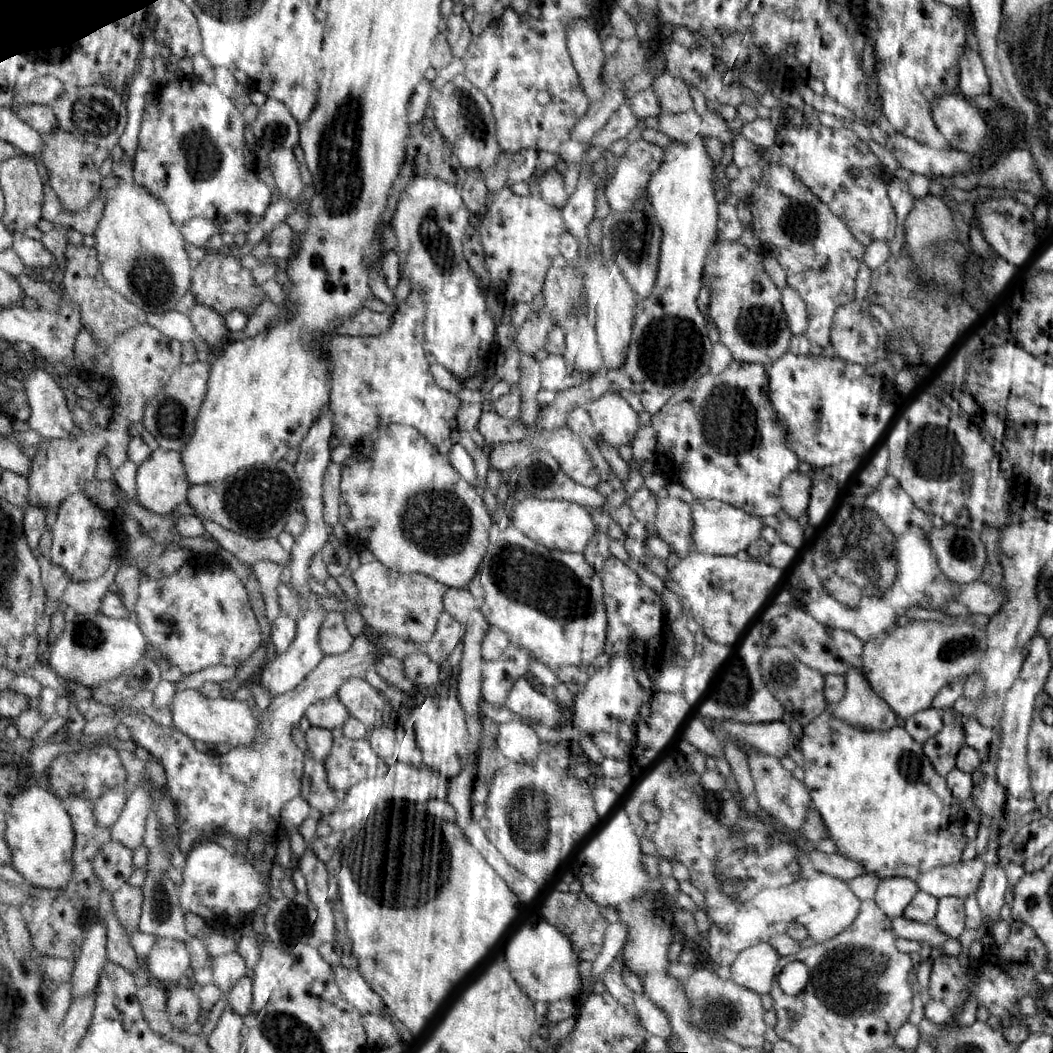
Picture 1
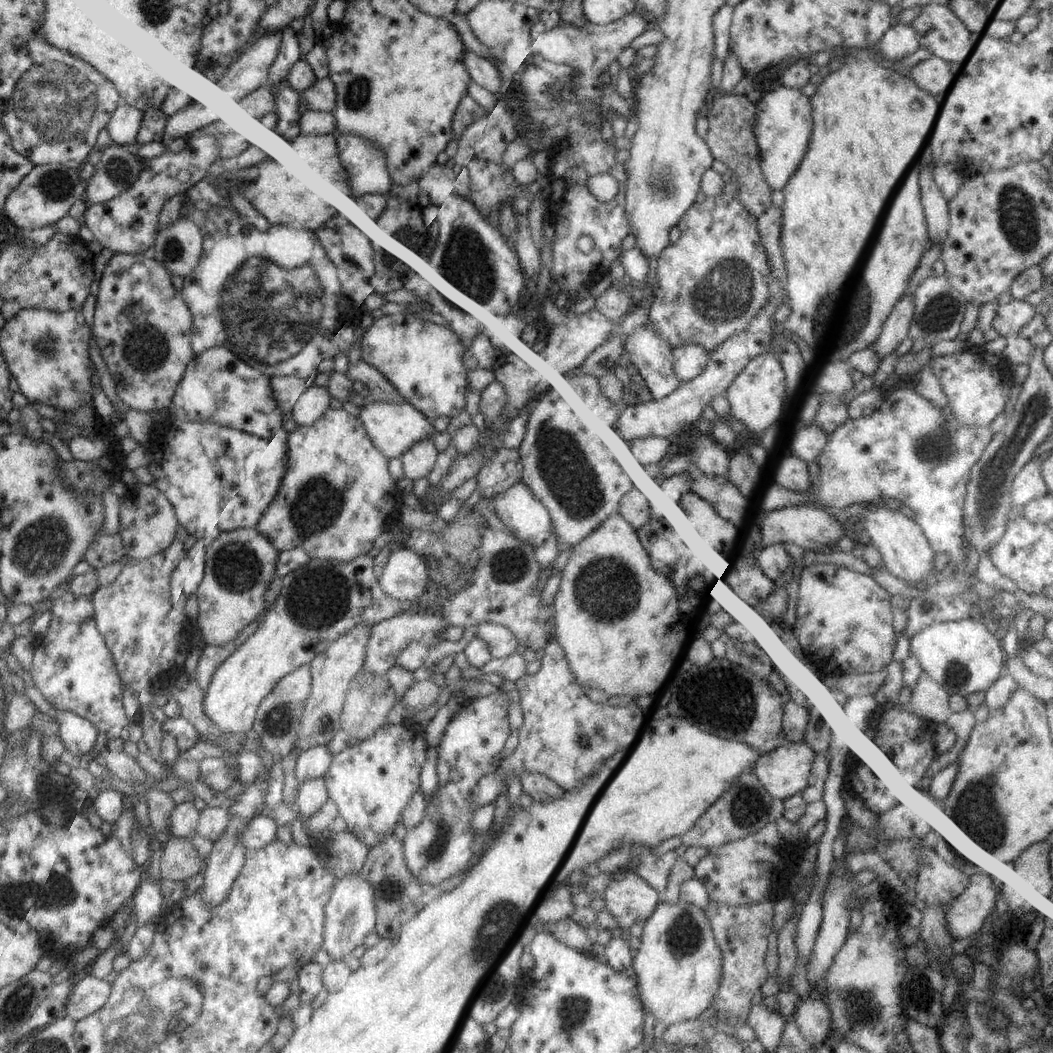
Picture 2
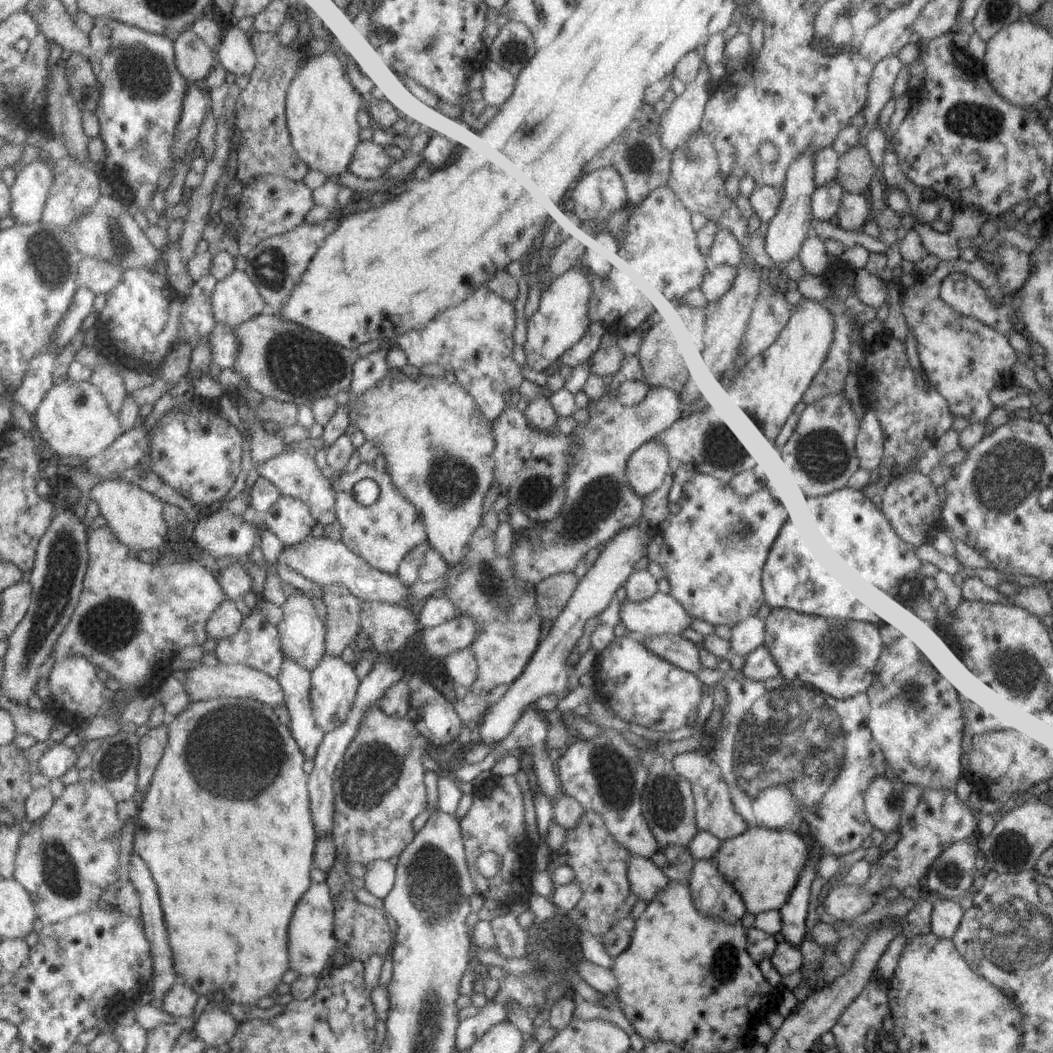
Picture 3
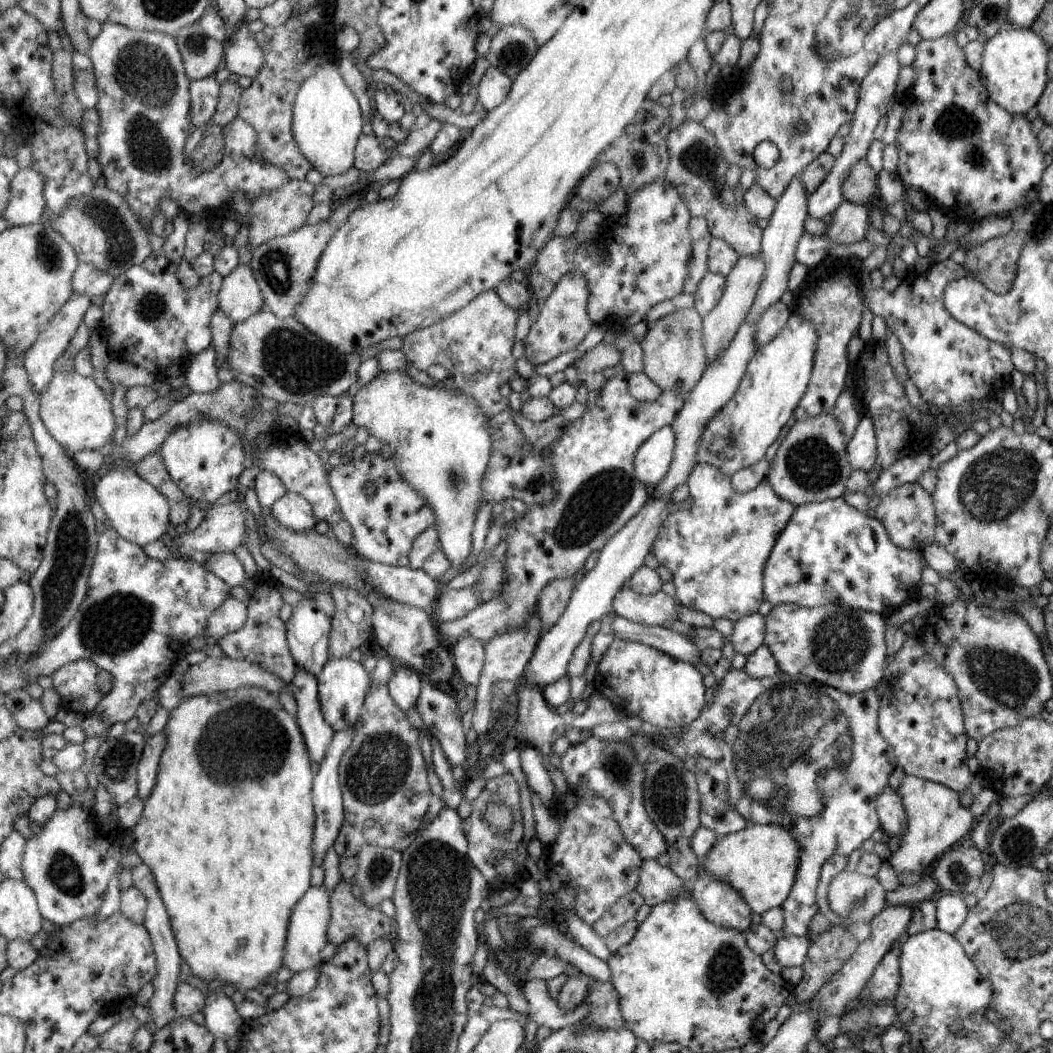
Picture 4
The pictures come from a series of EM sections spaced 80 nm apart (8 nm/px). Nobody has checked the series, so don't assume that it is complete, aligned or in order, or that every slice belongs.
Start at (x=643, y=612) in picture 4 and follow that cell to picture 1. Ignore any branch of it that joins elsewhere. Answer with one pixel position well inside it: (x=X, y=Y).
(x=723, y=528)

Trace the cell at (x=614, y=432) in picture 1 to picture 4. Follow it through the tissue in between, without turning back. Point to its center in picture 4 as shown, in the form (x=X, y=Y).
(x=652, y=462)

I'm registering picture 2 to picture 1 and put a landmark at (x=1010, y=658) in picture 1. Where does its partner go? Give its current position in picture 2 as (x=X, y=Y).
(x=194, y=147)

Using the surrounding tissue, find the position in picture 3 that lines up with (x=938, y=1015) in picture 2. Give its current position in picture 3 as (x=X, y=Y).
(x=68, y=71)

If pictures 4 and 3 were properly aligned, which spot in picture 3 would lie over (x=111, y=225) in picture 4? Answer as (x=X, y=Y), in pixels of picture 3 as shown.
(x=107, y=228)

